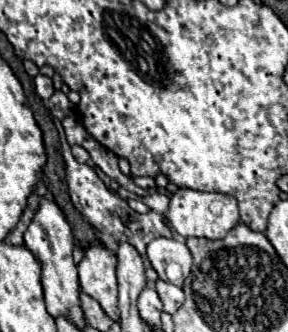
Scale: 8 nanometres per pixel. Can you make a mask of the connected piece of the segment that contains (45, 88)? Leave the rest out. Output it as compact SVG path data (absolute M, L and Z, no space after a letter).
M38 74L38 76L34 78L34 84L36 84L36 92L38 92L38 96L40 96L42 100L48 100L48 98L54 94L52 80L50 80L50 78L46 78L46 76Z

